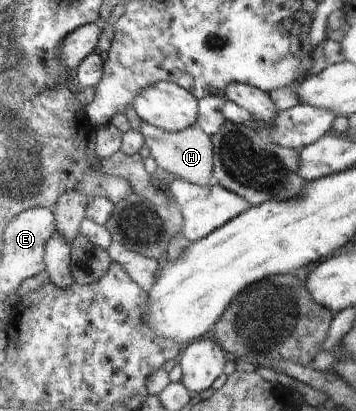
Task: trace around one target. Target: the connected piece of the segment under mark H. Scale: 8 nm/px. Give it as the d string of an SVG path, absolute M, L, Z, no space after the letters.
M142 122L141 128L144 143L149 147L151 157L160 170L165 170L177 179L197 184L210 186L213 182L212 172L215 170L215 149L212 139L205 134L201 127L193 125L179 132L169 132L163 128Z

